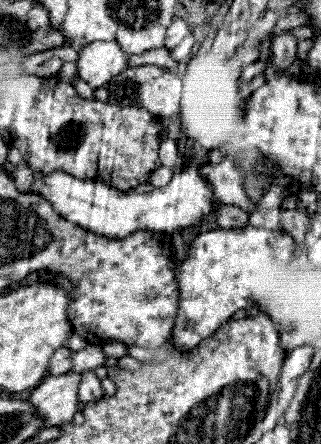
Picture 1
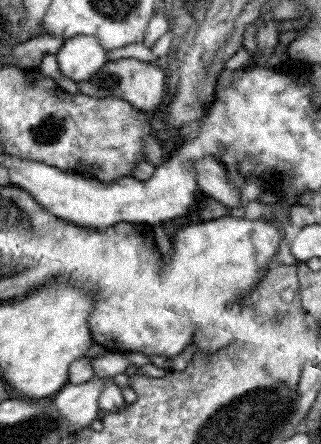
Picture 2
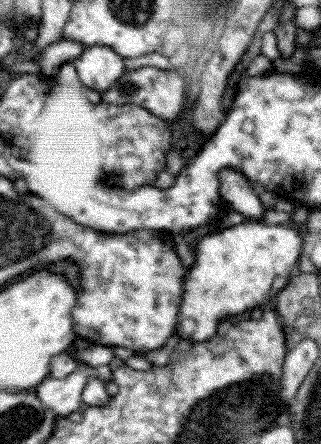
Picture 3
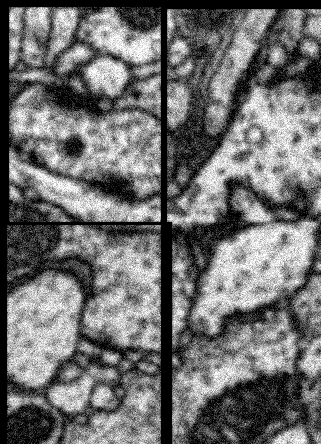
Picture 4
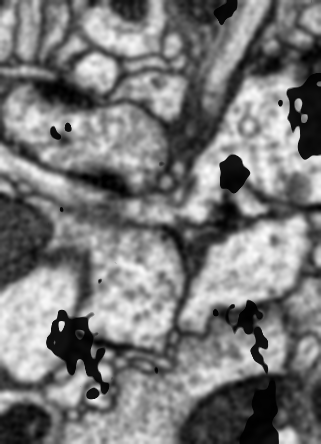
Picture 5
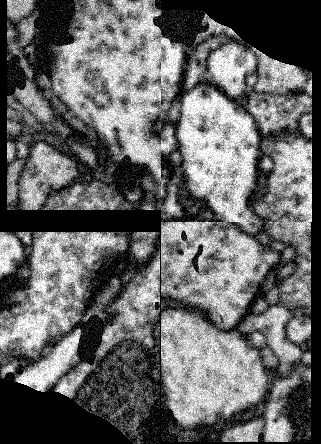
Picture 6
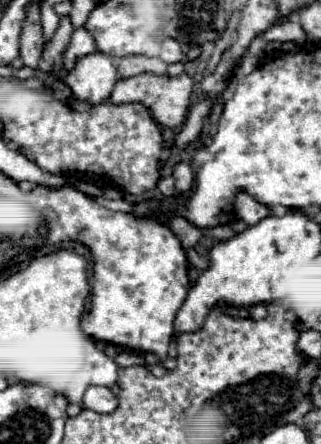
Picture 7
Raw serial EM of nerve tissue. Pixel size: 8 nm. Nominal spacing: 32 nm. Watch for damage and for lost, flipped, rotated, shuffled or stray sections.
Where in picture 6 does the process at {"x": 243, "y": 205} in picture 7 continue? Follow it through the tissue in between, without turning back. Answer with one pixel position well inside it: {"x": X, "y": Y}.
{"x": 161, "y": 143}

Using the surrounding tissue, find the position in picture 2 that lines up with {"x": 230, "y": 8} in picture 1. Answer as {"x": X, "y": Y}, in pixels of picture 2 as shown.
{"x": 211, "y": 0}

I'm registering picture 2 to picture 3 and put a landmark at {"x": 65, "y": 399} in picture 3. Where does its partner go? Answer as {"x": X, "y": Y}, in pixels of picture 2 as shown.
{"x": 84, "y": 407}

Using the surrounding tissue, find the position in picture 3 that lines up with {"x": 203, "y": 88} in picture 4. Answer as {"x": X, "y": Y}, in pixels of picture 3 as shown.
{"x": 197, "y": 79}

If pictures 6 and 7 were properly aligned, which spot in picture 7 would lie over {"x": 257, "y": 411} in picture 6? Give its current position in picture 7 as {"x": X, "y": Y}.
{"x": 7, "y": 380}

